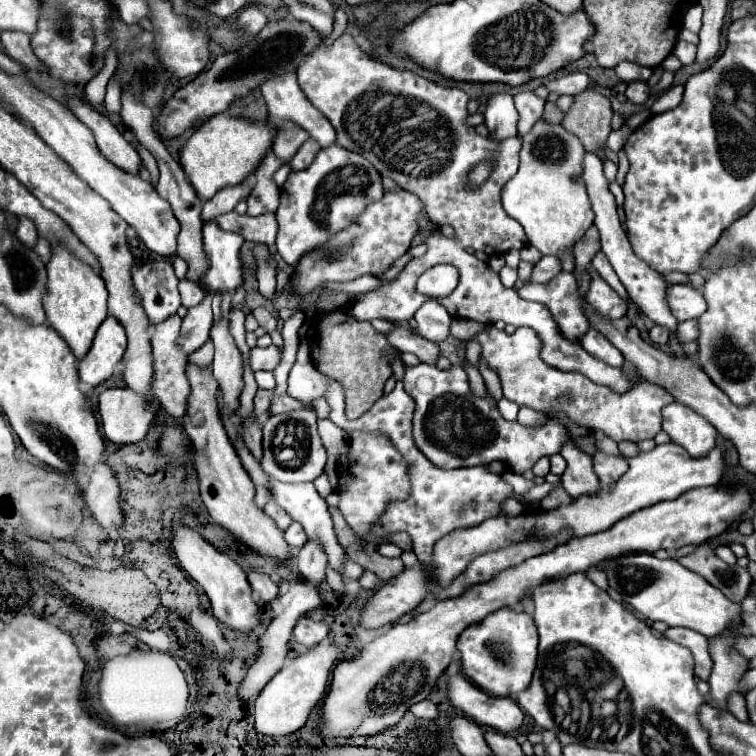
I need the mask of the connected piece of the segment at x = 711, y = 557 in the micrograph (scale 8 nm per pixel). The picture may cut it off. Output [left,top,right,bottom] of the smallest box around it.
[679,544,751,602]

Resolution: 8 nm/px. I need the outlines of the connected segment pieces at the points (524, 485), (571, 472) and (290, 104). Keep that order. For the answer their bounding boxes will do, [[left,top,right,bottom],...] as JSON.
[[501,472,533,494],[561,440,599,498],[259,72,335,148]]

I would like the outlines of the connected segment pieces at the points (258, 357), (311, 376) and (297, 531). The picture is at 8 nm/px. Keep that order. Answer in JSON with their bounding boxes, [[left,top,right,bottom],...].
[[249,344,283,370],[287,342,329,408],[285,522,307,548]]

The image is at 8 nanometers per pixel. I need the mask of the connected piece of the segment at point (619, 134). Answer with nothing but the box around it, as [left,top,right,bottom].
[606,124,632,153]

